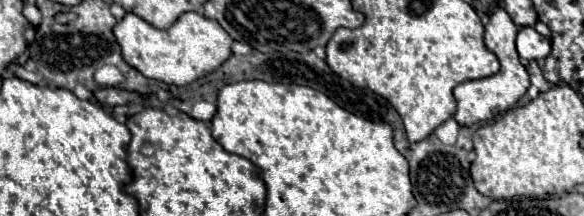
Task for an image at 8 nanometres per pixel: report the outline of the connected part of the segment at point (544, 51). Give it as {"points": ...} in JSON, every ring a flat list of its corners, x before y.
{"points":[[523,26,517,32,517,52,521,58,525,60,539,60,539,58,547,58,551,52,551,42,541,36,533,26]]}

